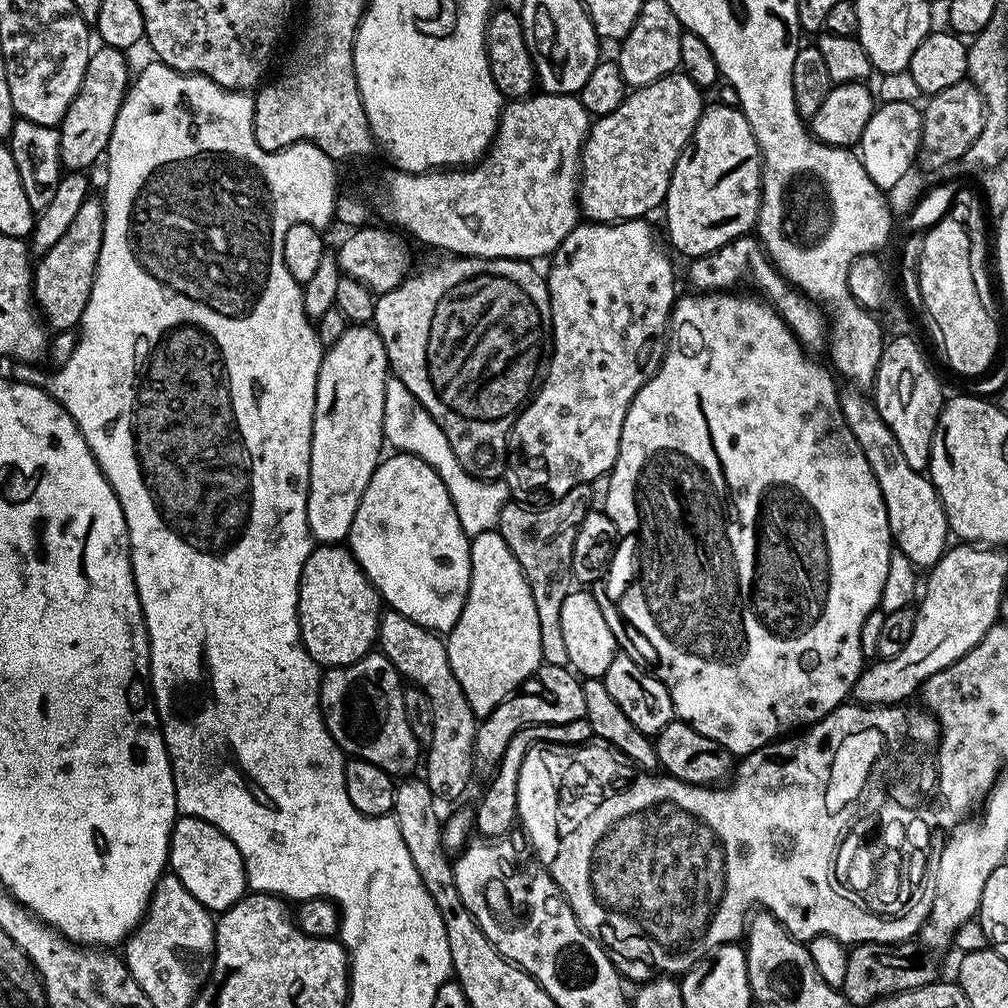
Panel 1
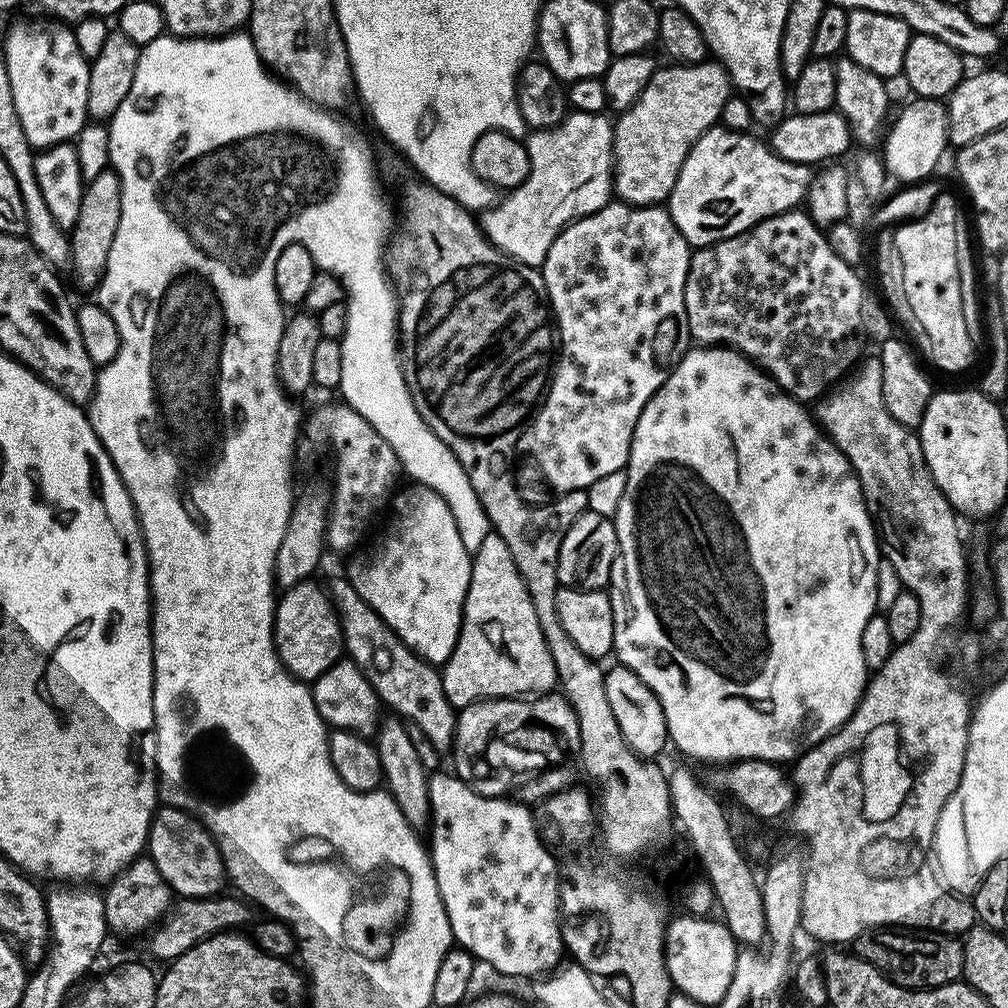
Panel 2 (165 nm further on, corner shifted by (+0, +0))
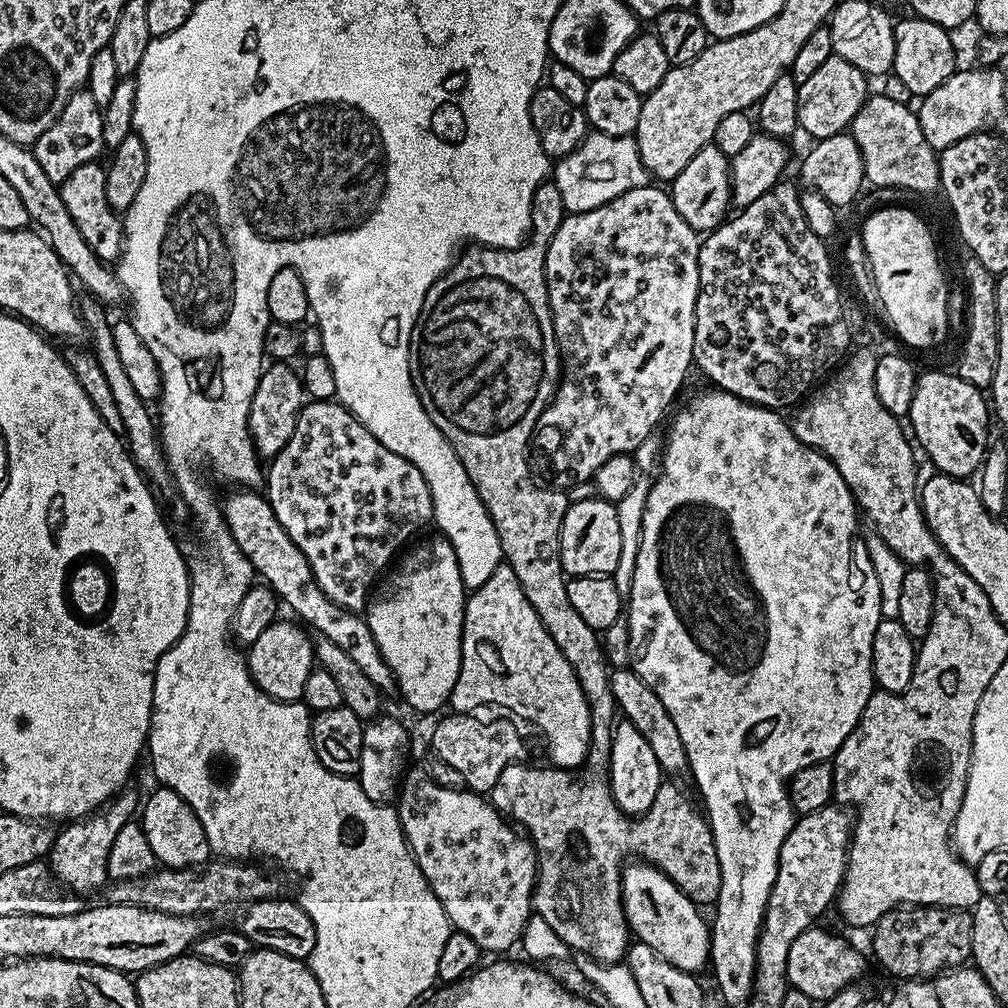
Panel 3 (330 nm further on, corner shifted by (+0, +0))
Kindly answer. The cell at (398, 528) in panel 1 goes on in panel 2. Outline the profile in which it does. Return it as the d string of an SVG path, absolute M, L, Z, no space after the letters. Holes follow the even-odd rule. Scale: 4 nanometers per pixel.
M413 483L408 487L412 488L401 487L395 493L394 508L396 504L396 513L393 514L392 521L388 524L388 533L365 556L352 556L352 565L346 569L346 575L351 580L357 594L384 619L386 626L390 626L390 630L394 630L394 634L398 634L398 638L402 638L402 642L406 646L410 646L410 650L417 652L429 664L443 666L450 658L456 640L460 636L460 624L464 620L464 599L468 593L470 578L472 577L472 556L466 550L466 546L462 546L462 538L458 535L458 522L454 522L454 514L450 514L450 506L446 506L444 499L434 490L425 488L423 484Z

